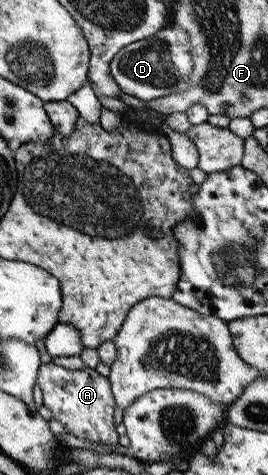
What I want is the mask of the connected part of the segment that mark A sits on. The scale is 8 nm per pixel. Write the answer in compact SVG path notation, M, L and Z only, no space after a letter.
M50 361L40 366L36 384L42 392L43 406L52 412L52 418L64 424L67 433L91 442L119 444L119 435L113 425L117 404L107 377L89 367L69 370Z

